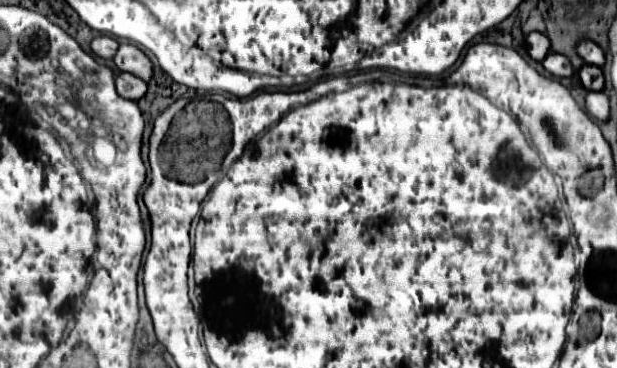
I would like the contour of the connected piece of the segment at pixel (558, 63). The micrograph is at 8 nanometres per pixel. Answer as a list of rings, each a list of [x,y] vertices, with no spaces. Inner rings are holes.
[[[549,53],[541,63],[543,63],[543,67],[545,67],[551,75],[555,75],[555,77],[571,77],[571,75],[573,75],[573,67],[571,67],[571,63],[567,61],[565,55]]]

